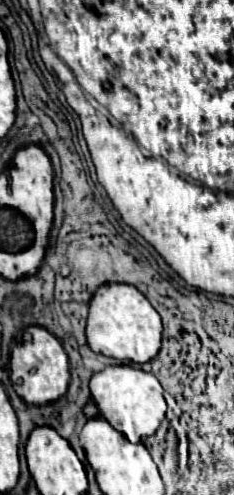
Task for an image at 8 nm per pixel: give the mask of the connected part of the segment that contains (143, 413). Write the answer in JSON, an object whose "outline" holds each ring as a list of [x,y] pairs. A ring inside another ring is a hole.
{"outline":[[[107,366],[105,370],[93,374],[91,394],[101,412],[101,416],[133,444],[139,444],[143,438],[157,432],[159,424],[165,418],[165,398],[159,380],[151,372],[143,372],[133,366]]]}

